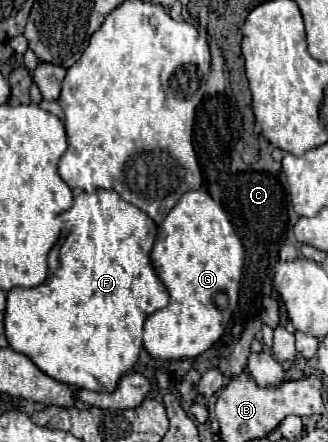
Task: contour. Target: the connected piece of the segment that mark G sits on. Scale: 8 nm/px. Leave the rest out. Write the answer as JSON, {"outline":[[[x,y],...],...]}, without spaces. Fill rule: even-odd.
{"outline":[[[188,191],[158,227],[150,261],[166,285],[170,301],[144,321],[144,349],[160,361],[194,359],[224,333],[238,301],[244,247],[226,209],[208,191]]]}

